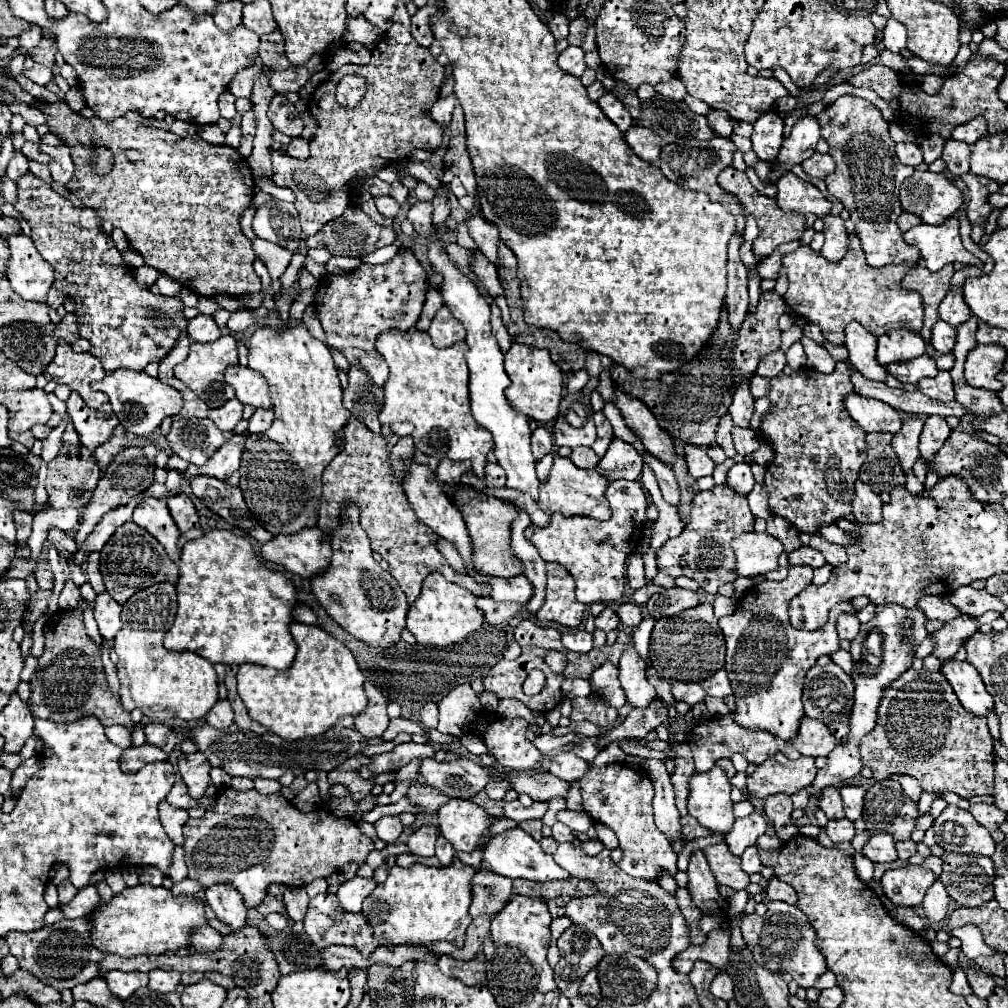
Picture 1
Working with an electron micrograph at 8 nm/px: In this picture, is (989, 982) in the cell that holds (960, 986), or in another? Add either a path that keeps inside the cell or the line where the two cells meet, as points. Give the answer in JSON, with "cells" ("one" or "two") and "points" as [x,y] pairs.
{"cells":"two","points":[[964,969],[965,975],[969,980],[969,985],[971,985],[972,994]]}

